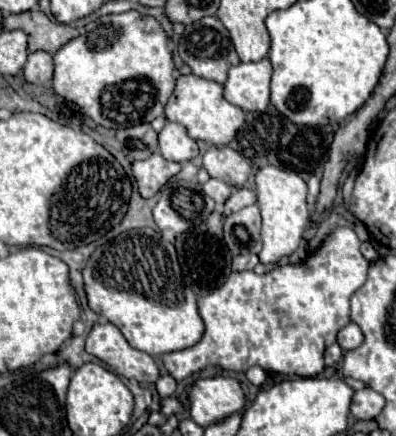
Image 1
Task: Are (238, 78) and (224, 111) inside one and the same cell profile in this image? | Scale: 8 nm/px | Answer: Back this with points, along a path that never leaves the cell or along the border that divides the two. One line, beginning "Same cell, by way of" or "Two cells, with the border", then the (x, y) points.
Two cells, with the border (224, 85), (225, 98), (229, 102), (231, 102), (231, 104), (239, 106), (239, 108), (241, 108), (241, 110), (244, 110), (246, 113)

